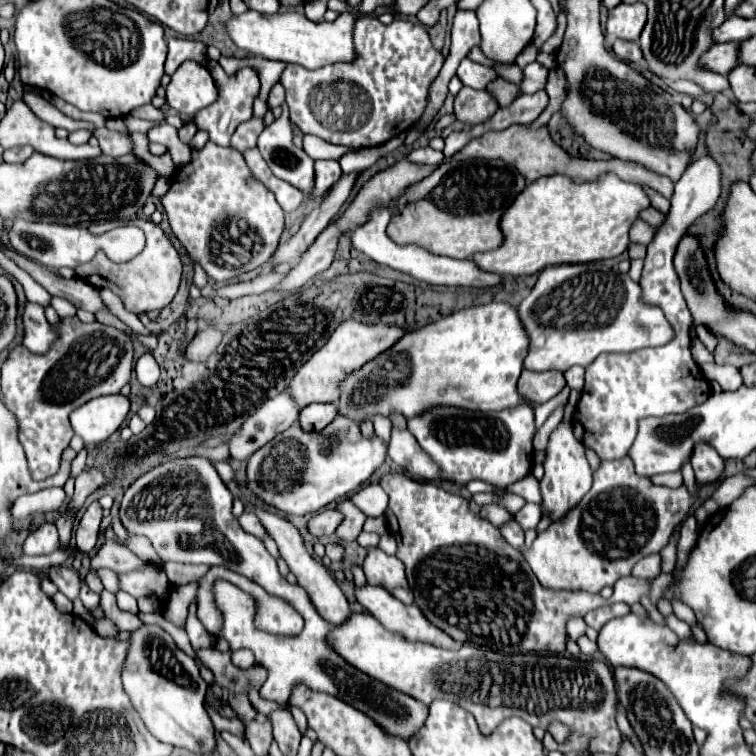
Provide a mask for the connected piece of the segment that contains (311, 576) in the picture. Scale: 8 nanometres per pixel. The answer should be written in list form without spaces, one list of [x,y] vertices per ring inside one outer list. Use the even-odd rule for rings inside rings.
[[[256,511],[256,515],[260,517],[262,525],[270,531],[272,539],[276,541],[276,545],[278,545],[278,549],[280,549],[280,553],[282,553],[282,559],[288,563],[290,571],[296,575],[298,585],[308,593],[310,603],[314,605],[314,609],[318,611],[318,615],[320,615],[324,621],[328,621],[330,625],[340,625],[340,623],[344,623],[344,621],[348,619],[348,615],[350,615],[348,601],[346,601],[344,593],[340,591],[338,583],[336,583],[336,581],[332,579],[332,575],[328,573],[328,569],[326,569],[322,563],[314,561],[314,559],[308,555],[308,551],[306,551],[306,547],[304,547],[304,541],[302,541],[302,537],[300,537],[300,533],[298,533],[298,529],[296,529],[290,521],[286,521],[284,517],[280,517],[280,515],[266,513],[266,511]]]

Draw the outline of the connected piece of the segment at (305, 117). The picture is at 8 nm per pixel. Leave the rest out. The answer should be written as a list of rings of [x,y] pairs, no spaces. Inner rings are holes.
[[[372,15],[358,17],[354,45],[358,53],[354,63],[326,65],[316,71],[288,65],[280,81],[286,87],[290,121],[302,133],[346,147],[376,147],[418,123],[428,105],[430,85],[444,65],[444,57],[432,47],[426,27],[404,19],[384,25]],[[338,81],[350,83],[352,95],[356,95],[350,97],[344,89],[338,93]]]

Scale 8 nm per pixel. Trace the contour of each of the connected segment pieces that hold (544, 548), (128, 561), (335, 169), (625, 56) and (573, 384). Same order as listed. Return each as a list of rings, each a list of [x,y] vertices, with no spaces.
[[[628,457],[602,461],[594,473],[594,485],[582,503],[562,521],[540,533],[534,545],[522,549],[522,553],[546,589],[600,593],[604,587],[612,587],[620,577],[628,575],[642,557],[660,553],[694,501],[696,495],[690,495],[684,485],[678,489],[656,487],[648,477],[638,477]]]
[[[108,527],[105,532],[106,543],[90,559],[90,567],[92,569],[110,567],[110,569],[114,569],[118,573],[128,573],[128,571],[136,571],[136,569],[142,569],[144,565],[148,565],[146,561],[136,557],[128,547],[116,545],[113,541],[114,536],[112,528]]]
[[[316,161],[316,185],[314,195],[324,195],[342,175],[338,161]]]
[[[616,39],[612,45],[612,51],[618,55],[618,59],[628,61],[628,63],[640,63],[642,61],[642,51],[636,41],[624,41]]]
[[[572,367],[572,369],[568,369],[568,371],[564,373],[564,377],[566,377],[566,385],[568,385],[570,389],[582,391],[582,387],[584,387],[584,369],[582,369],[582,367]]]

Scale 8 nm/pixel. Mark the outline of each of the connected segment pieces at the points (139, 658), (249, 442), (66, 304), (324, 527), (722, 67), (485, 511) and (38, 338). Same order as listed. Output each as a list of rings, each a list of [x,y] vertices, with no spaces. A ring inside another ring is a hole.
[[[144,625],[142,629],[134,631],[130,637],[130,651],[128,651],[128,659],[124,663],[124,671],[122,671],[122,683],[126,693],[132,699],[132,705],[136,707],[136,711],[140,713],[142,721],[146,723],[148,731],[160,739],[162,743],[170,743],[174,747],[182,747],[188,749],[192,753],[198,755],[208,755],[216,751],[216,735],[214,735],[214,725],[210,721],[208,711],[204,709],[204,695],[206,695],[206,681],[200,677],[200,671],[194,663],[192,657],[188,657],[184,651],[180,651],[174,643],[174,639],[158,625]],[[176,681],[192,681],[194,687],[182,687]]]
[[[280,393],[274,399],[268,399],[254,415],[250,415],[240,431],[228,441],[230,457],[246,461],[254,451],[264,447],[276,435],[286,431],[294,421],[300,409],[288,399],[288,393]]]
[[[52,297],[50,305],[56,309],[56,313],[60,317],[72,317],[72,315],[76,315],[76,307],[68,299],[64,299],[64,297]]]
[[[328,507],[328,509],[320,511],[320,513],[316,513],[308,521],[308,533],[312,537],[318,537],[318,539],[320,537],[328,537],[328,535],[332,535],[336,531],[336,527],[340,525],[340,519],[342,519],[342,515],[336,509]]]
[[[716,43],[700,57],[700,67],[712,73],[728,75],[736,67],[736,45],[738,43]]]
[[[486,505],[480,509],[480,515],[482,519],[488,519],[494,527],[502,527],[512,519],[512,515],[500,505]]]
[[[26,303],[22,313],[24,323],[24,339],[22,345],[30,349],[32,353],[44,353],[52,345],[52,339],[56,339],[50,323],[44,317],[44,309],[36,303]]]

